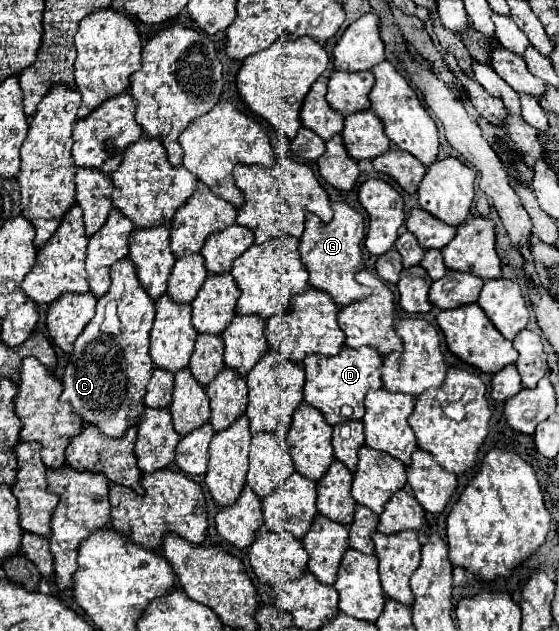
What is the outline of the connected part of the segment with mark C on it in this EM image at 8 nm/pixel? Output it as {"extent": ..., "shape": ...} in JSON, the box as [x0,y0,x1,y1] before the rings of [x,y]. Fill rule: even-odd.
{"extent":[60,259,156,437],"shape":[[[130,259],[114,263],[110,277],[110,291],[98,299],[94,319],[74,343],[72,359],[62,377],[64,391],[60,399],[68,401],[84,423],[96,425],[108,437],[122,437],[130,427],[140,423],[146,409],[144,393],[154,371],[148,335],[156,309],[154,301],[142,289]]]}

